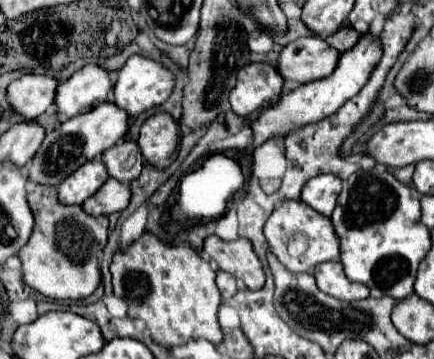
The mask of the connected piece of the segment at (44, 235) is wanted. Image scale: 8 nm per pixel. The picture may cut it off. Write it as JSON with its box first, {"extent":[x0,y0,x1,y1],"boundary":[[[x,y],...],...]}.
{"extent":[19,185,107,301],"boundary":[[[35,185],[27,195],[27,201],[35,217],[35,227],[31,239],[19,251],[23,263],[23,281],[45,297],[59,301],[77,301],[89,297],[101,283],[97,255],[107,243],[107,217],[93,217],[85,213],[83,207],[69,207],[59,203],[57,189],[47,185]]]}

